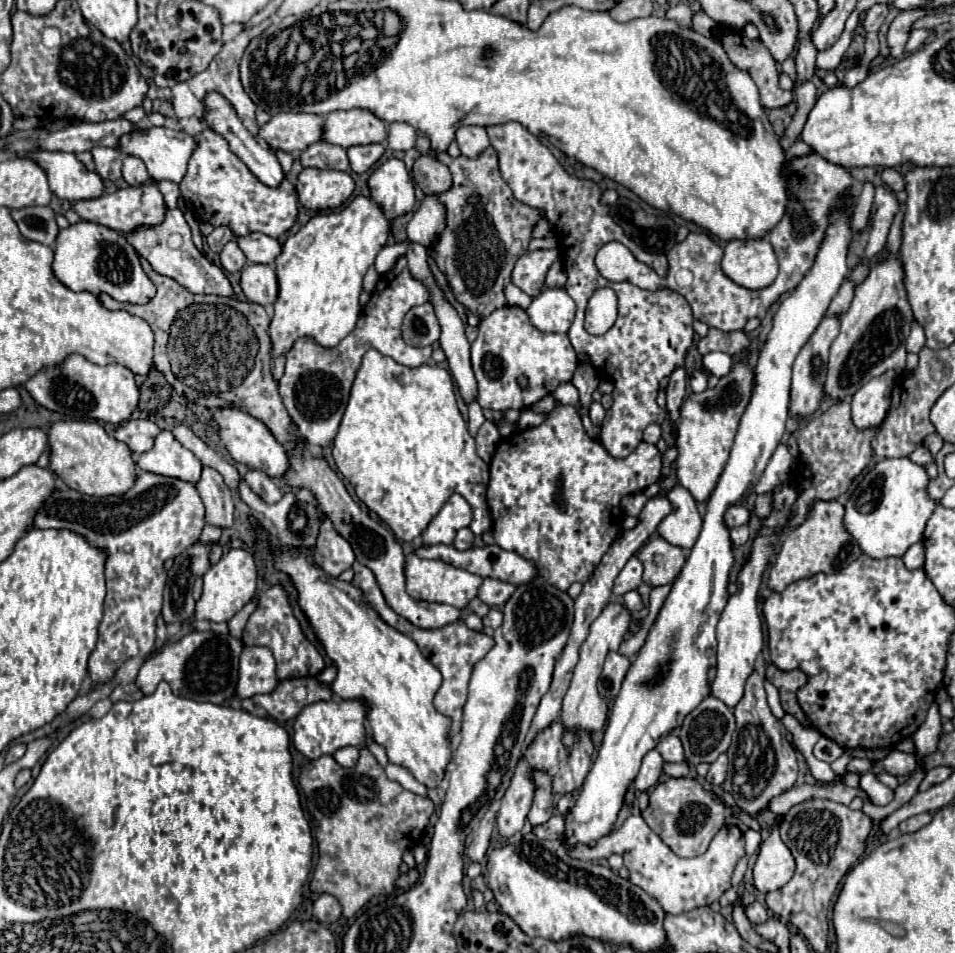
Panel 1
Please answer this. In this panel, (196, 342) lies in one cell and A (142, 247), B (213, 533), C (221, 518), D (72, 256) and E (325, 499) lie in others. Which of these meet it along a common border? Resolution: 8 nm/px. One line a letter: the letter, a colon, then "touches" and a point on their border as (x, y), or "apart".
A: touches (180, 283)
B: apart
C: apart
D: touches (133, 302)
E: touches (297, 445)

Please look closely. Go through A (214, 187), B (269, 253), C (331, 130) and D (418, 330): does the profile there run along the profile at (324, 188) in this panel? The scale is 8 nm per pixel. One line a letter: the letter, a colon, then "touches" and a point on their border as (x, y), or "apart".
A: touches (296, 194)
B: apart
C: apart
D: apart

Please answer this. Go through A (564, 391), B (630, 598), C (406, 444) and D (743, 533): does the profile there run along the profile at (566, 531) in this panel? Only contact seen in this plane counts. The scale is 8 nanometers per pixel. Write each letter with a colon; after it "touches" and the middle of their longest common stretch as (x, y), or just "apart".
A: touches (567, 404)
B: apart
C: touches (486, 499)
D: apart

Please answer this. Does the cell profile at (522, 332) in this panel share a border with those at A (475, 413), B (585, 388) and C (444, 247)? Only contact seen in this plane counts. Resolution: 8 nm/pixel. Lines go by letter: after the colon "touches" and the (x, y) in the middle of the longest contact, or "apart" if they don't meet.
A: touches (478, 403)
B: touches (575, 369)
C: touches (493, 310)

